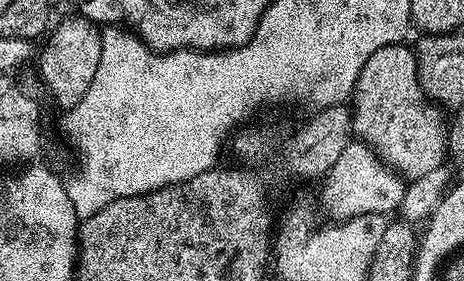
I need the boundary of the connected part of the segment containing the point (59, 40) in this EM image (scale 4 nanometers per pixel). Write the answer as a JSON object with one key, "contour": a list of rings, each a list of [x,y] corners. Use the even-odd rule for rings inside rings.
{"contour":[[[65,17],[58,25],[56,22],[55,28],[48,34],[48,41],[49,46],[39,55],[41,81],[54,93],[53,101],[61,111],[68,111],[80,103],[83,95],[87,95],[87,87],[91,87],[91,79],[95,79],[101,54],[101,29],[86,17]]]}

